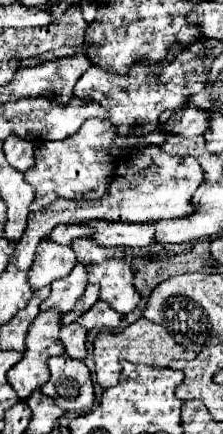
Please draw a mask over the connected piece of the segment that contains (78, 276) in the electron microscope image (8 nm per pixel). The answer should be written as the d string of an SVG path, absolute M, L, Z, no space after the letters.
M77 264L67 278L51 284L51 296L41 304L41 312L55 308L55 310L59 310L59 318L63 318L65 312L73 310L77 298L85 290L85 286L87 286L87 274L85 274L83 266Z

